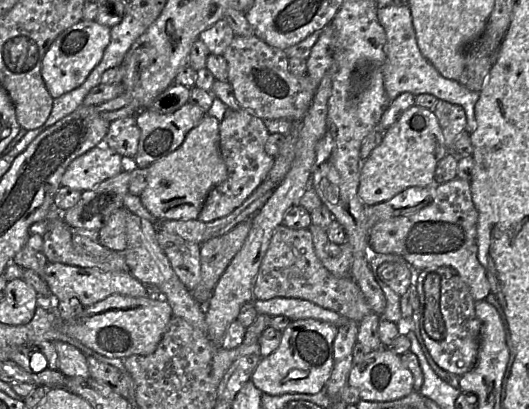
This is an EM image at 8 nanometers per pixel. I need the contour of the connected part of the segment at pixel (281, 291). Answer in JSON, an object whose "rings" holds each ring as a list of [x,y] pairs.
{"rings":[[[284,224],[277,227],[271,237],[256,277],[253,298],[261,301],[274,298],[305,300],[358,323],[373,312],[353,278],[336,277],[323,266],[315,254],[309,229],[295,230]]]}

